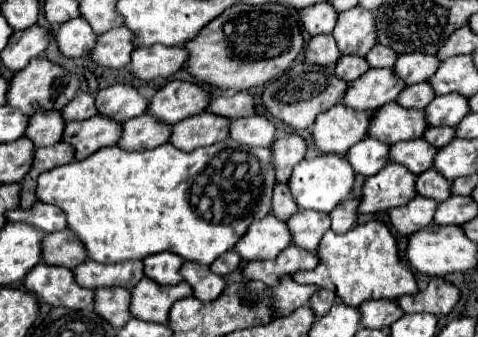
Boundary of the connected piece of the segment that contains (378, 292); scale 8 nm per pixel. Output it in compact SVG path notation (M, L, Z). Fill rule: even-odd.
M377 220L351 228L347 234L327 234L321 238L315 250L319 266L309 272L295 272L291 278L299 284L315 284L325 290L333 290L337 298L347 306L359 306L367 300L395 300L405 294L415 294L417 284L407 264L399 260L397 242L391 230Z

